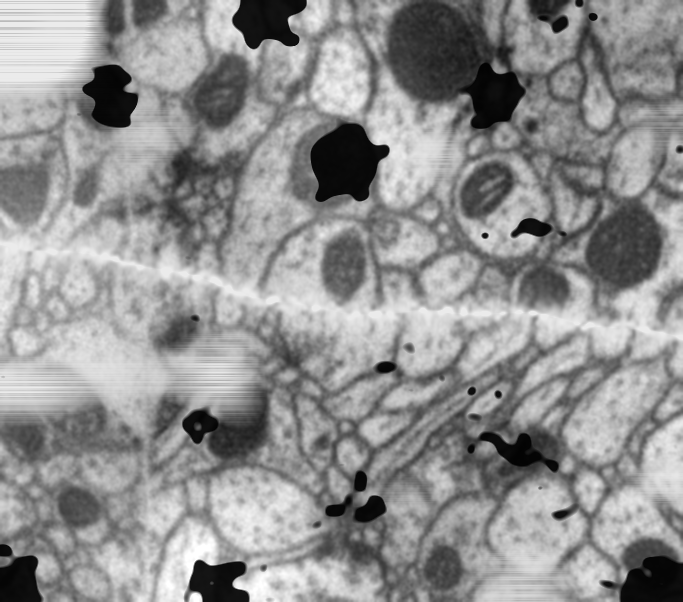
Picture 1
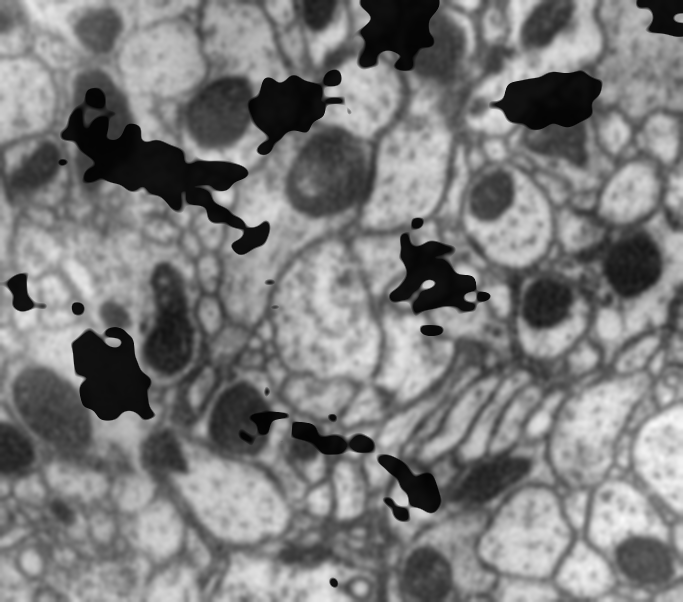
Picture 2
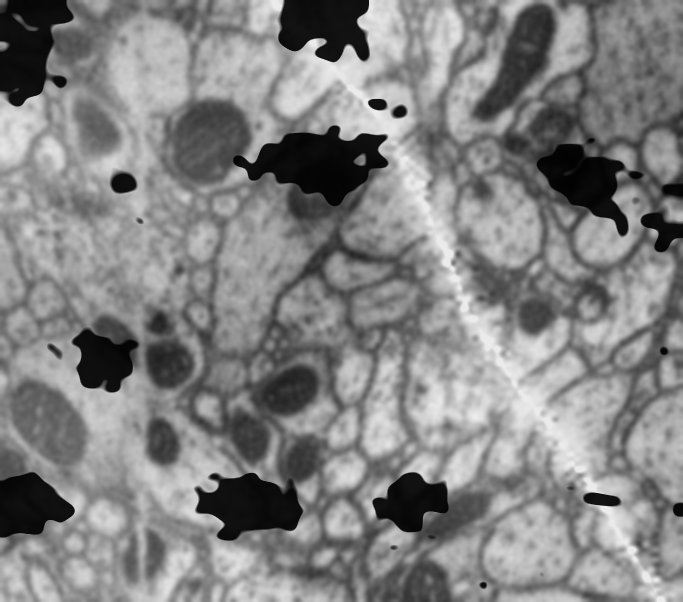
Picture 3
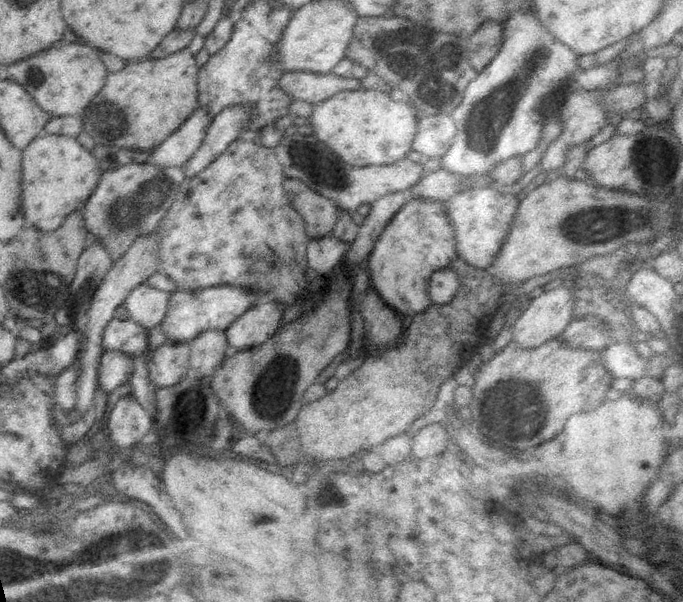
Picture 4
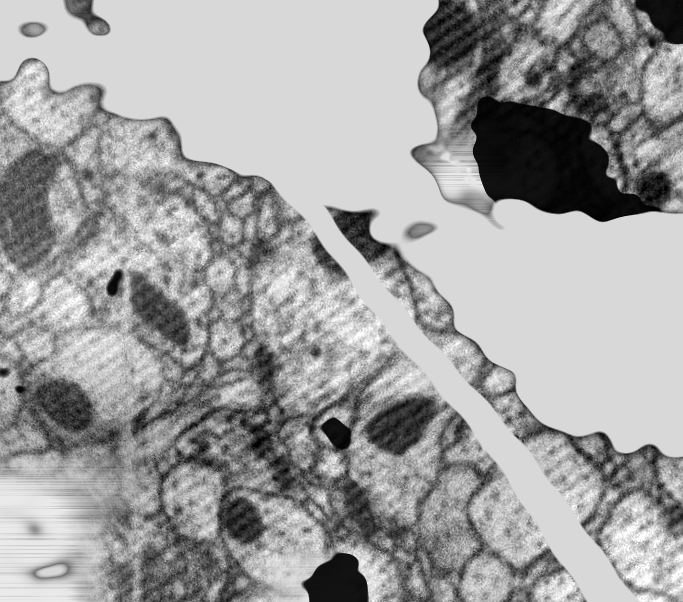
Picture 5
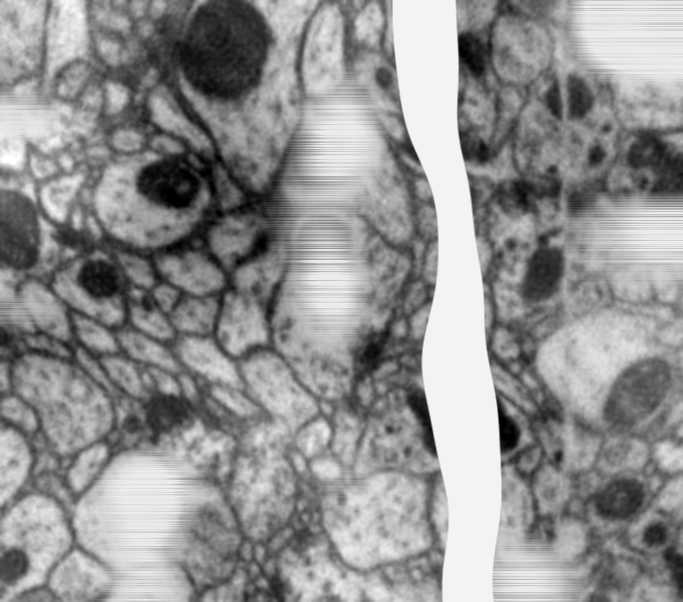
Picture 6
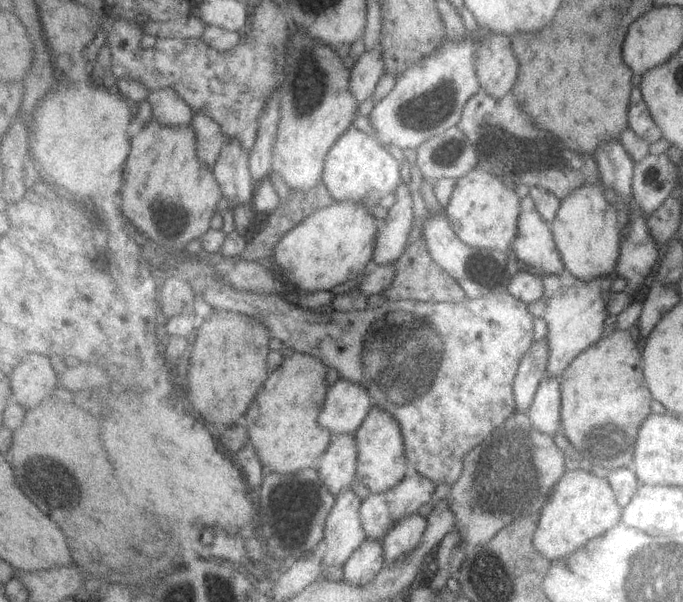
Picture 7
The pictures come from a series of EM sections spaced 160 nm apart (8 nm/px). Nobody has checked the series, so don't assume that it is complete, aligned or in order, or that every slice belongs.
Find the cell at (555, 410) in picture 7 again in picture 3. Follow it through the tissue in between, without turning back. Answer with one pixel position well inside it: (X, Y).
(569, 368)

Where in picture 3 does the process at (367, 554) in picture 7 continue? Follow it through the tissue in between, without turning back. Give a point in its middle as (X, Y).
(344, 523)

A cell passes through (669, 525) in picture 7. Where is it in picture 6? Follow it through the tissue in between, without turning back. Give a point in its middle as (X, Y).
(76, 577)

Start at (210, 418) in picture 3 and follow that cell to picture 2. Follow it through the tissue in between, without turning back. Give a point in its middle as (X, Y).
(199, 393)

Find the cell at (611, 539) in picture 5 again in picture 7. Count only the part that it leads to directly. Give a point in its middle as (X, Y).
(668, 453)

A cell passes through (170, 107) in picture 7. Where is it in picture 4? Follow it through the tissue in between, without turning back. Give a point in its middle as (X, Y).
(621, 360)

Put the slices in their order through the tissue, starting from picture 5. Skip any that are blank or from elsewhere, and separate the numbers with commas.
5, 6, 1, 2, 3, 4, 7

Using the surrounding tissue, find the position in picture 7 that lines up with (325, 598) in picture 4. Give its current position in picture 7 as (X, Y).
(82, 445)

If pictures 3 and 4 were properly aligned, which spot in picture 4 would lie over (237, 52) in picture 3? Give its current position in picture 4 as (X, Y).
(614, 349)

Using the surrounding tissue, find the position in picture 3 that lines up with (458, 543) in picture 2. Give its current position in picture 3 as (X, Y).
(462, 550)

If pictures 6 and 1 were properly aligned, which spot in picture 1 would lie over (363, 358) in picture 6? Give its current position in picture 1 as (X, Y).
(299, 356)

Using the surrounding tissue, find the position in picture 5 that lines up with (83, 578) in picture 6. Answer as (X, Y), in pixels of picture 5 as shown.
(556, 592)

